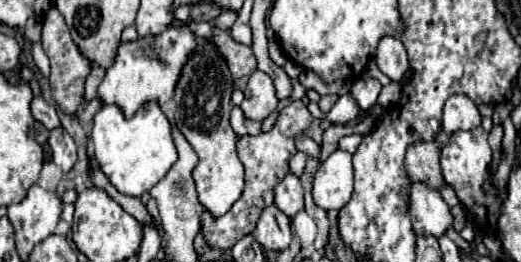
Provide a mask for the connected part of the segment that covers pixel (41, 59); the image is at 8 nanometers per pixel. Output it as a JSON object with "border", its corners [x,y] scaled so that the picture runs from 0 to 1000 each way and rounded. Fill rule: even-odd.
{"border":[[[63,168],[61,172],[61,218],[63,229],[81,279],[84,294],[94,290],[94,271],[96,271],[96,233],[92,225],[92,214],[88,210],[86,195],[81,191],[81,172],[79,168]]]}

